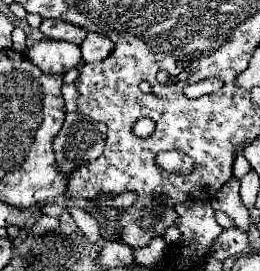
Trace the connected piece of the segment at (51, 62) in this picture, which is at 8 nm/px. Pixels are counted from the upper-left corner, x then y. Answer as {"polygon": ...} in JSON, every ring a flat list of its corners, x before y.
{"polygon":[[36,40,26,56,46,74,62,74,80,64,80,46,56,40]]}

